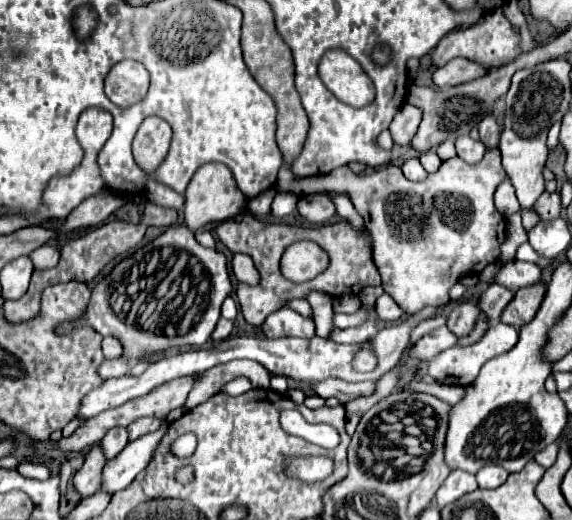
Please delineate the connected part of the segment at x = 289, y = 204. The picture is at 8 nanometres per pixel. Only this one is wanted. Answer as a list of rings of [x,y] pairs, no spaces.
[[[277,193],[271,205],[271,213],[275,217],[285,217],[297,207],[297,195],[295,193]]]

